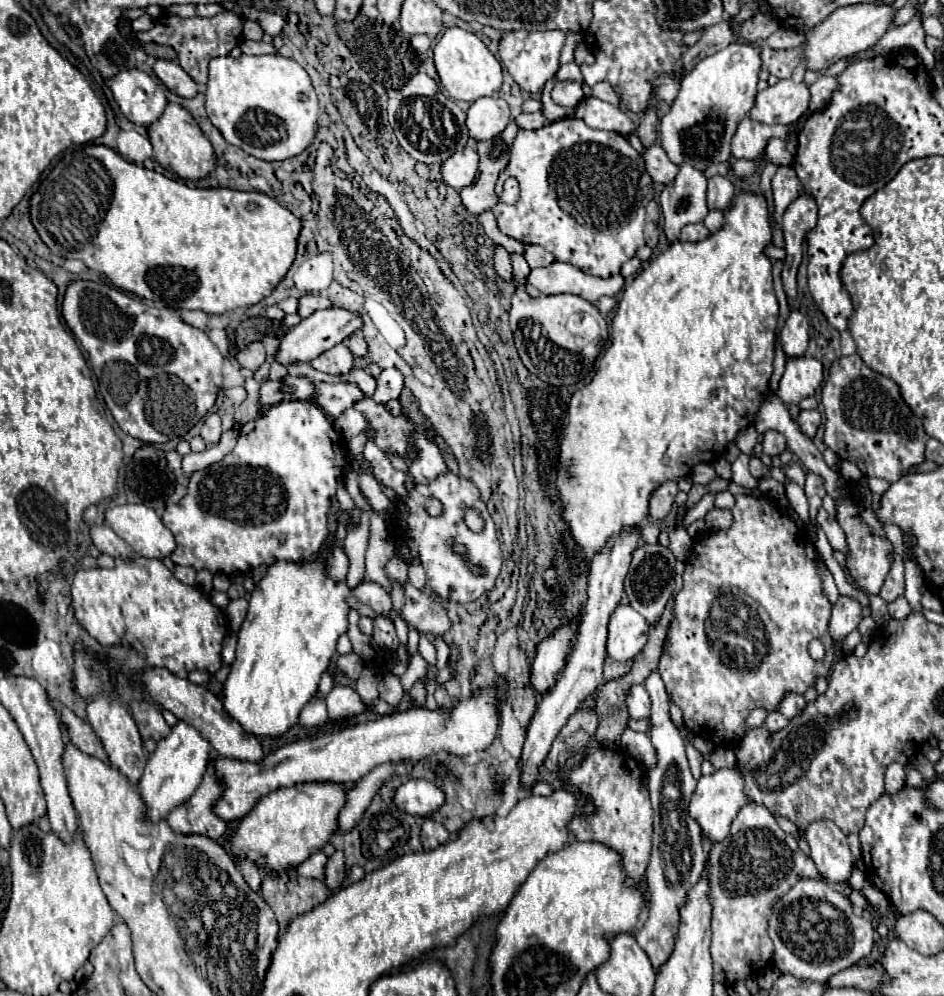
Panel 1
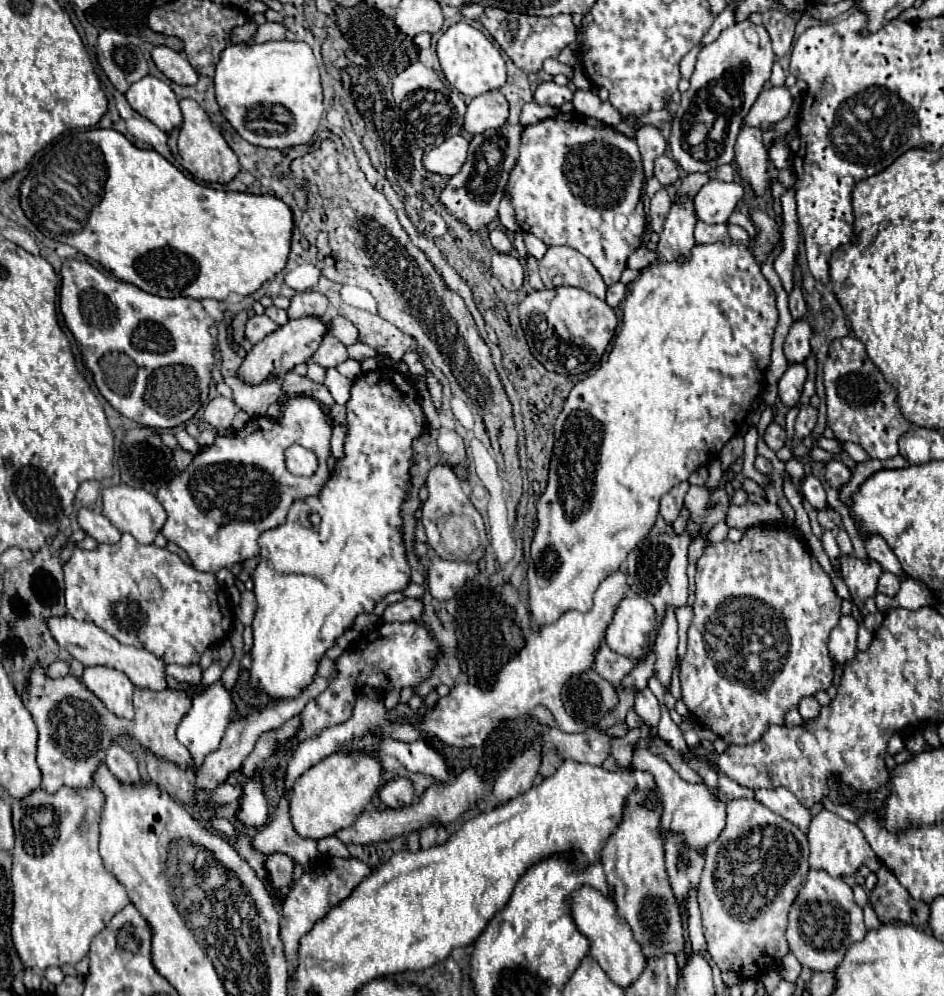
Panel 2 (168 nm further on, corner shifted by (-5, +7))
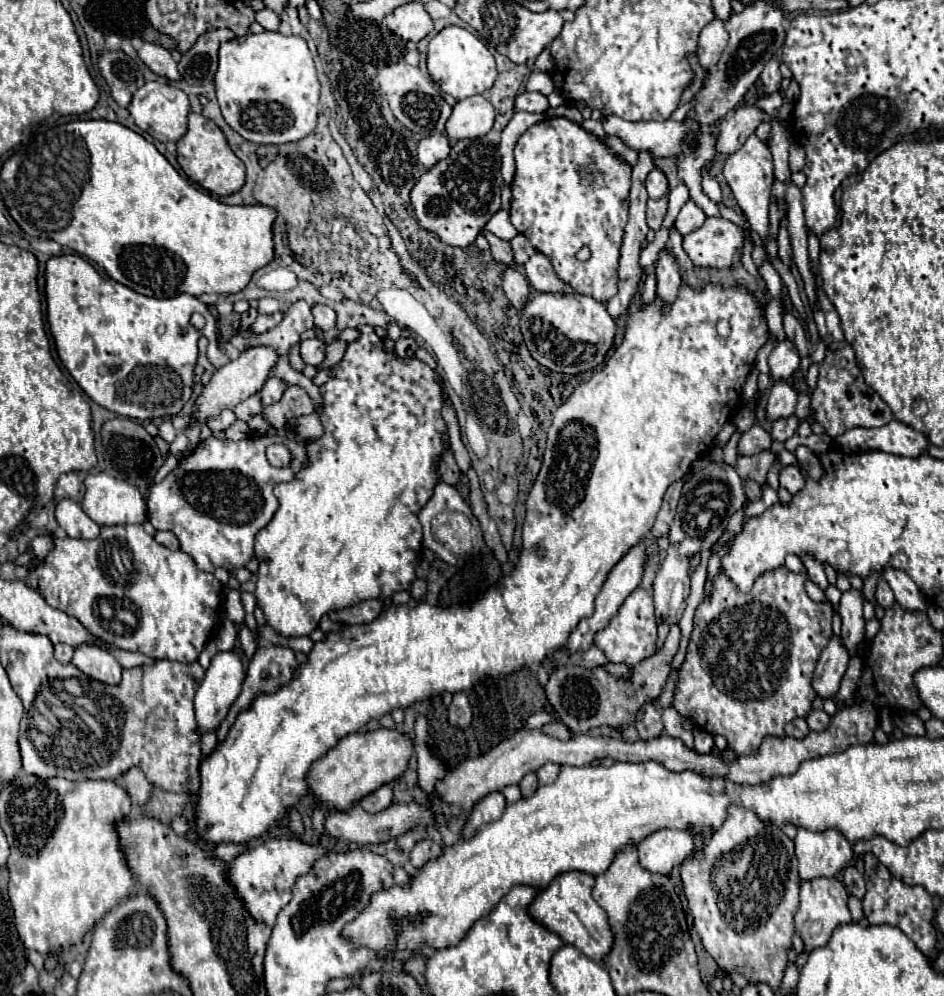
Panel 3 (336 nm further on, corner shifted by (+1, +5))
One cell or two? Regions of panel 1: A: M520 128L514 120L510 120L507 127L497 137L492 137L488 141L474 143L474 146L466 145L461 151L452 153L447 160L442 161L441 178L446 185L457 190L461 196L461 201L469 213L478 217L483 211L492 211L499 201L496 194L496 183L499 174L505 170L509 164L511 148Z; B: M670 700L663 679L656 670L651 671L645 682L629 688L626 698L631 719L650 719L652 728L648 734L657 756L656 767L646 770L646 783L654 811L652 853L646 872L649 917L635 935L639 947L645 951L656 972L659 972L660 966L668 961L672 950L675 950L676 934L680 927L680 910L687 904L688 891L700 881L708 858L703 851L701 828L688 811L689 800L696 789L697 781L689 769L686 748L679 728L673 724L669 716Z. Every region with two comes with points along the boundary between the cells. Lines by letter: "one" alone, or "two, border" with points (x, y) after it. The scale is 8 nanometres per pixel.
A: two, border (474, 145), (478, 156), (476, 174), (469, 184), (457, 191)
B: two, border (642, 684), (650, 699), (650, 718)

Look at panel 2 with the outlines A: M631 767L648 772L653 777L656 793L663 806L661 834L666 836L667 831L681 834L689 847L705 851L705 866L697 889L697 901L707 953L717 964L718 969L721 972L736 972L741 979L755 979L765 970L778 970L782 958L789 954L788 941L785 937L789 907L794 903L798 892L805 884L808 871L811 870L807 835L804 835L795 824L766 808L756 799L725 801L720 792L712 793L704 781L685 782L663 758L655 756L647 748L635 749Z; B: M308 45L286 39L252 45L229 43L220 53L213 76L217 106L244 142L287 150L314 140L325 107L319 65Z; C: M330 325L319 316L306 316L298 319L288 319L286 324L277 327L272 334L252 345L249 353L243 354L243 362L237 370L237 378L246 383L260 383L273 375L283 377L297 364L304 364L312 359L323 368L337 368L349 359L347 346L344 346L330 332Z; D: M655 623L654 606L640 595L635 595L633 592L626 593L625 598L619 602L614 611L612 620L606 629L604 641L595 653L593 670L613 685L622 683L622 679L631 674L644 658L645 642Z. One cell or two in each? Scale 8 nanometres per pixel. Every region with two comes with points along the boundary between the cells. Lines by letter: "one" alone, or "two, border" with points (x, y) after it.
A: two, border (726, 801), (724, 810), (725, 825), (717, 837), (703, 849)
B: one
C: two, border (328, 330), (319, 344), (311, 358)
D: two, border (604, 640), (617, 653), (628, 655), (632, 658), (641, 658)

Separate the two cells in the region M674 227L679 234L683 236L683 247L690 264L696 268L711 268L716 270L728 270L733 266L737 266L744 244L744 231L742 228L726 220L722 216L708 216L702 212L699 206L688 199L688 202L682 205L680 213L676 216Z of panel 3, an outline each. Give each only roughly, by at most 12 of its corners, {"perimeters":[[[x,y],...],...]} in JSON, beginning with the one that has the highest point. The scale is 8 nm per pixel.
{"perimeters":[[[688,199],[673,225],[681,236],[700,228],[706,218]],[[708,216],[683,236],[692,266],[728,270],[741,258],[738,224]]]}

